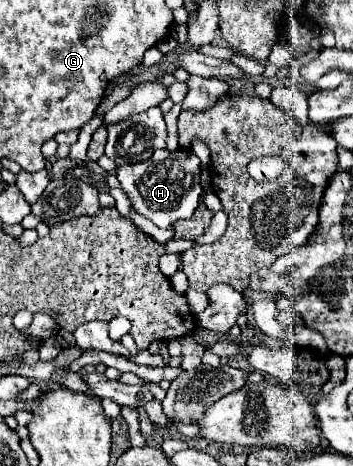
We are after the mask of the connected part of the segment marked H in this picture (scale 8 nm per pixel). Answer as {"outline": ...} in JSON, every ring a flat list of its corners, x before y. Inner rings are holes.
{"outline":[[158,149,150,161,120,167,116,177,132,207,160,229,172,227,178,219,190,219,202,199,200,159,192,151]]}

